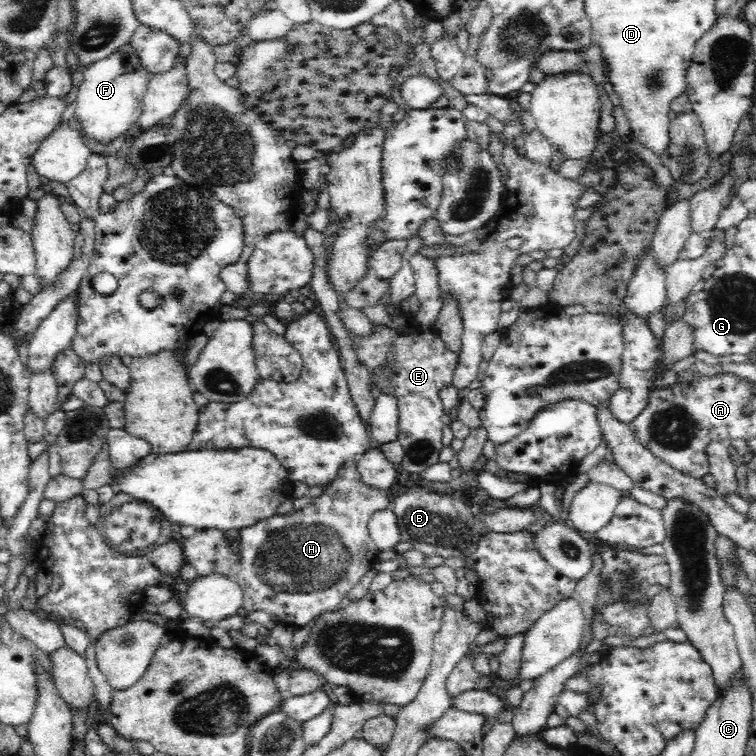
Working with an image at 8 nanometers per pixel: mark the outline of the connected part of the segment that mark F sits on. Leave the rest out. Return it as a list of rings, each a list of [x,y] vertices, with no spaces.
[[[130,43],[118,47],[110,56],[93,62],[83,72],[84,80],[77,93],[74,117],[78,119],[84,135],[94,142],[113,144],[116,138],[136,138],[141,134],[137,118],[142,114],[145,95],[151,73],[140,62]]]

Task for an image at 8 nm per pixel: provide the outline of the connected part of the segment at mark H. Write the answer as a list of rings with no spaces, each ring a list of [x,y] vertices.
[[[349,460],[338,470],[338,477],[331,480],[326,487],[323,488],[321,495],[312,499],[311,503],[299,511],[292,510],[286,514],[269,516],[268,518],[259,520],[252,526],[241,528],[239,542],[239,551],[234,553],[229,549],[229,540],[226,538],[225,531],[221,531],[215,528],[209,529],[197,529],[196,533],[189,538],[181,539],[183,547],[183,555],[185,562],[195,568],[198,577],[210,576],[211,574],[219,574],[237,582],[243,588],[244,602],[243,607],[251,612],[252,610],[263,610],[264,612],[270,612],[275,614],[278,618],[278,622],[283,622],[291,625],[292,627],[300,628],[305,624],[308,624],[310,620],[315,619],[319,614],[323,612],[335,611],[340,606],[340,601],[358,582],[360,578],[372,568],[372,565],[376,563],[379,550],[374,544],[372,537],[369,534],[368,523],[370,517],[378,511],[386,510],[390,508],[390,498],[387,491],[382,489],[374,489],[368,487],[362,479],[360,479],[360,473],[358,473],[357,460]]]

